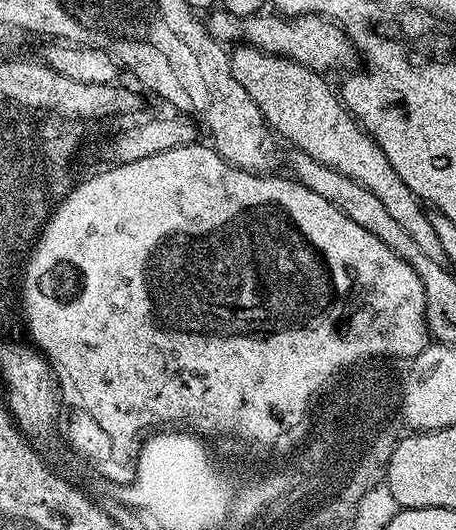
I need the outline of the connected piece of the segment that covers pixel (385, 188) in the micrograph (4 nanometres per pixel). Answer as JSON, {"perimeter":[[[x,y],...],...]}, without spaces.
{"perimeter":[[[237,44],[231,50],[228,62],[234,79],[238,79],[238,83],[242,83],[242,87],[246,87],[250,99],[254,99],[258,111],[262,111],[264,122],[273,134],[277,133],[278,136],[285,137],[293,145],[293,150],[310,155],[310,159],[314,159],[318,163],[357,181],[370,195],[374,195],[383,207],[386,207],[387,214],[402,227],[403,231],[406,231],[407,235],[414,239],[419,250],[427,258],[437,260],[440,244],[438,243],[438,235],[434,235],[431,216],[427,212],[424,214],[425,206],[402,183],[402,179],[398,179],[398,173],[394,171],[394,167],[390,167],[390,161],[386,159],[384,152],[361,129],[359,121],[349,113],[344,102],[340,100],[337,90],[331,89],[324,82],[327,80],[321,74],[315,73],[313,69],[307,69],[304,65],[299,65],[297,61],[264,53],[252,45]]]}

